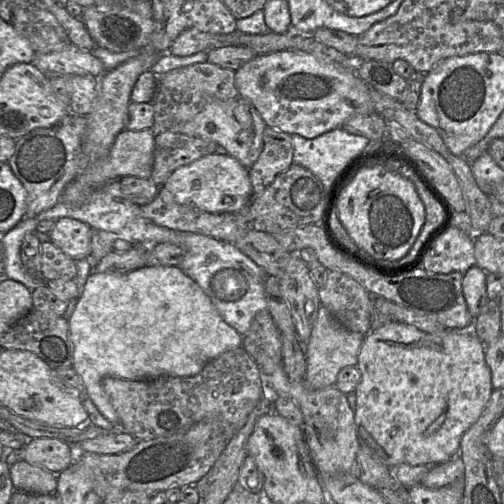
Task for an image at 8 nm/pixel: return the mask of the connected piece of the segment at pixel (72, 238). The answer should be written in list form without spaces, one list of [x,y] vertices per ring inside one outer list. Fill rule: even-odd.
[[[62,217],[55,221],[49,240],[74,260],[86,259],[91,252],[91,230],[87,224]]]

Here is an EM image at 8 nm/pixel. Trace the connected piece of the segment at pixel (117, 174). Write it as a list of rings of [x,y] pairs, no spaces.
[[[152,129],[122,130],[108,156],[100,161],[107,182],[124,176],[149,179],[154,163],[155,134]]]

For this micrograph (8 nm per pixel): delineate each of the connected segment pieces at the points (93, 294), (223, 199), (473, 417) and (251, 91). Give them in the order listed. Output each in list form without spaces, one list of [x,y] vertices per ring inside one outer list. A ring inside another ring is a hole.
[[[144,266],[126,274],[91,272],[77,299],[75,310],[68,319],[68,323],[69,336],[73,346],[72,367],[82,379],[86,395],[92,400],[102,415],[114,425],[118,425],[120,419],[102,387],[101,382],[103,378],[116,377],[129,380],[145,380],[161,376],[194,376],[200,373],[208,362],[228,350],[241,347],[243,342],[243,337],[223,320],[210,298],[199,285],[188,277],[178,266]]]
[[[214,153],[182,166],[170,175],[163,186],[173,194],[177,203],[213,214],[238,213],[253,199],[253,189],[248,169],[230,155]]]
[[[387,321],[378,329],[372,329],[365,335],[365,339],[359,350],[357,362],[361,379],[355,389],[356,407],[354,413],[356,428],[361,443],[372,448],[382,462],[389,468],[395,468],[399,464],[409,464],[413,466],[437,465],[458,455],[463,434],[477,421],[493,391],[491,372],[485,362],[485,348],[486,345],[484,345],[471,329],[446,329],[441,333],[428,333],[415,326],[397,321]]]
[[[301,50],[258,54],[235,71],[235,85],[267,126],[307,139],[340,128],[355,115],[375,112],[370,87],[356,73]]]

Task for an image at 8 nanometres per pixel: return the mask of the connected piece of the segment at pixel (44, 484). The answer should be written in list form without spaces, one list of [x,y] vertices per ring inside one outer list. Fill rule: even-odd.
[[[22,459],[9,466],[9,474],[15,490],[38,495],[54,494],[56,491],[55,474]]]

